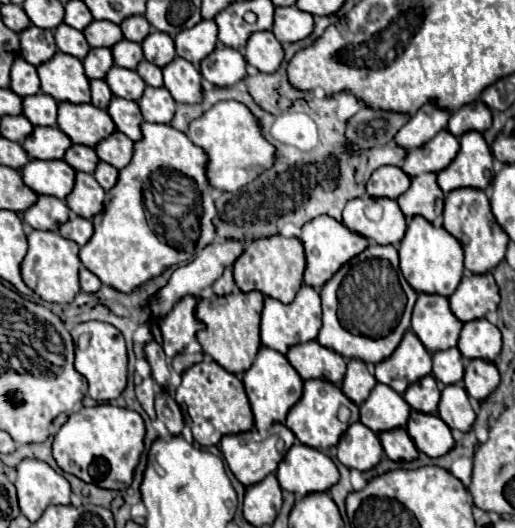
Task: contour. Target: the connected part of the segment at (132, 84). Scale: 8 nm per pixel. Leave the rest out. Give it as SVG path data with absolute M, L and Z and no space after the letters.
M120 66L110 68L110 72L106 74L106 82L114 92L114 96L134 100L134 102L138 102L146 90L144 80L134 70L126 70Z

